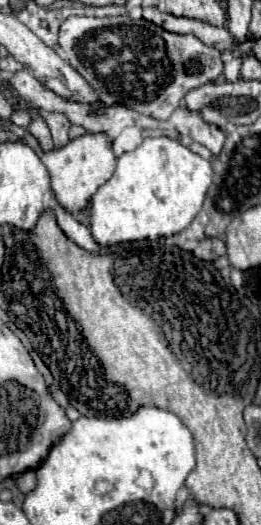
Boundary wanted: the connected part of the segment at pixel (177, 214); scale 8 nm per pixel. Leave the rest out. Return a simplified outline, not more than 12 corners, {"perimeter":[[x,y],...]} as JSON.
{"perimeter":[[167,136],[117,160],[91,198],[99,246],[185,230],[209,160]]}

